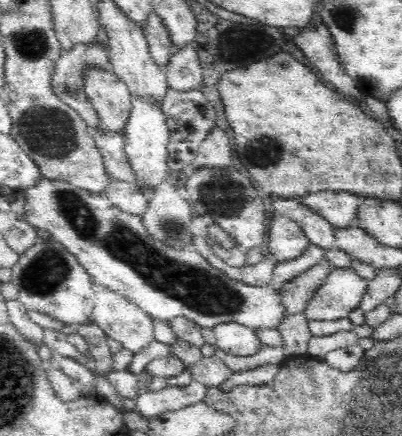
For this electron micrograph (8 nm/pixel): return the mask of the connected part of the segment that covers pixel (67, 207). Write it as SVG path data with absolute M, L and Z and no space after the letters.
M45 177L42 178L41 183L37 183L26 192L26 218L29 224L34 224L38 230L48 230L50 239L58 240L66 246L91 275L93 282L118 292L151 318L160 321L169 322L177 317L185 317L203 328L212 329L223 323L239 323L254 330L277 329L287 316L286 305L282 301L282 290L291 280L295 280L303 272L319 264L326 251L324 248L310 244L301 256L294 258L295 260L277 263L274 279L269 284L245 284L215 269L191 245L175 248L165 240L157 240L147 232L143 214L121 211L113 206L103 193L91 193L64 180L49 180Z

